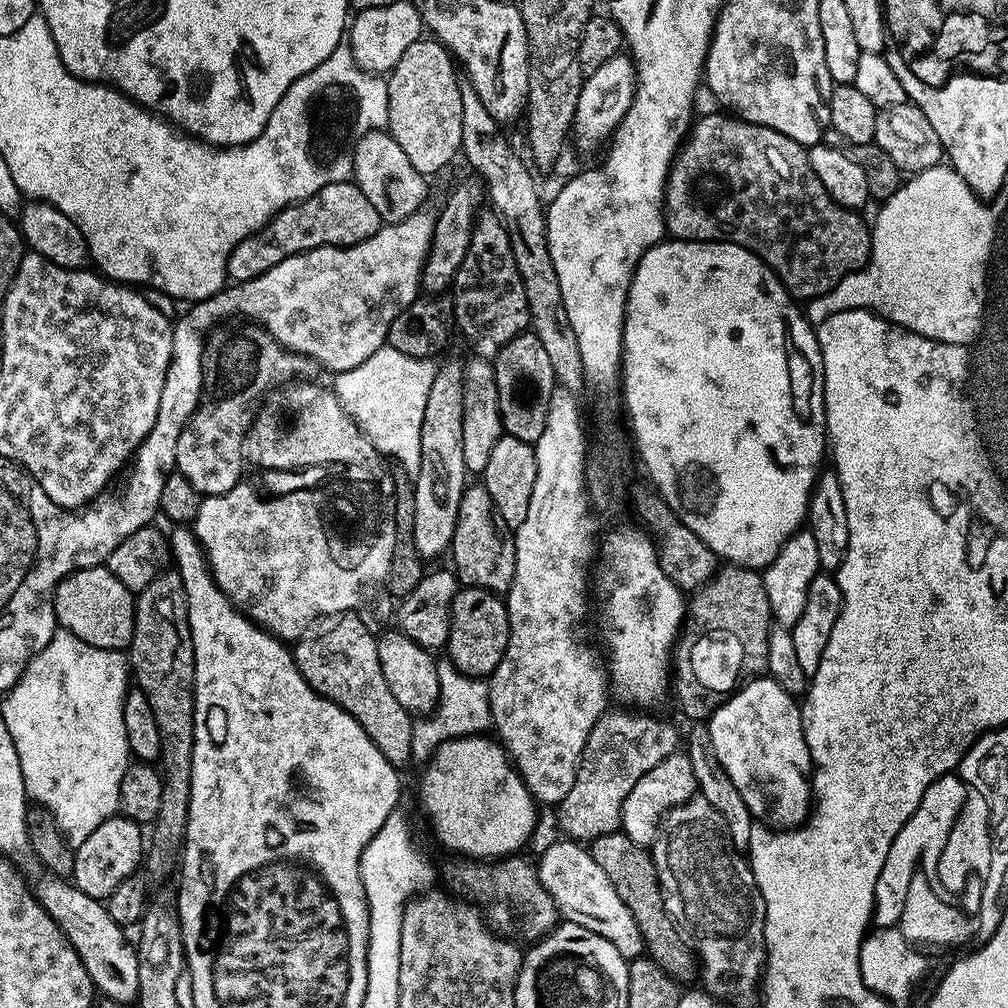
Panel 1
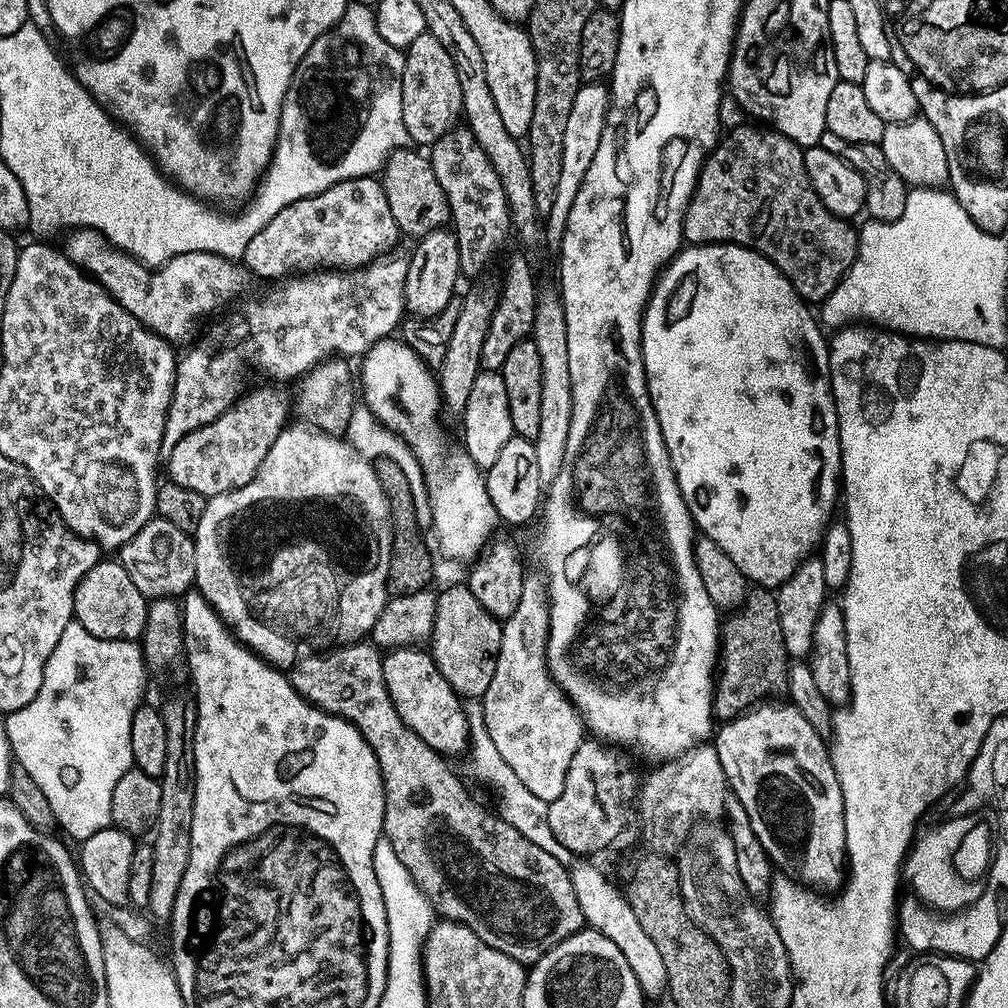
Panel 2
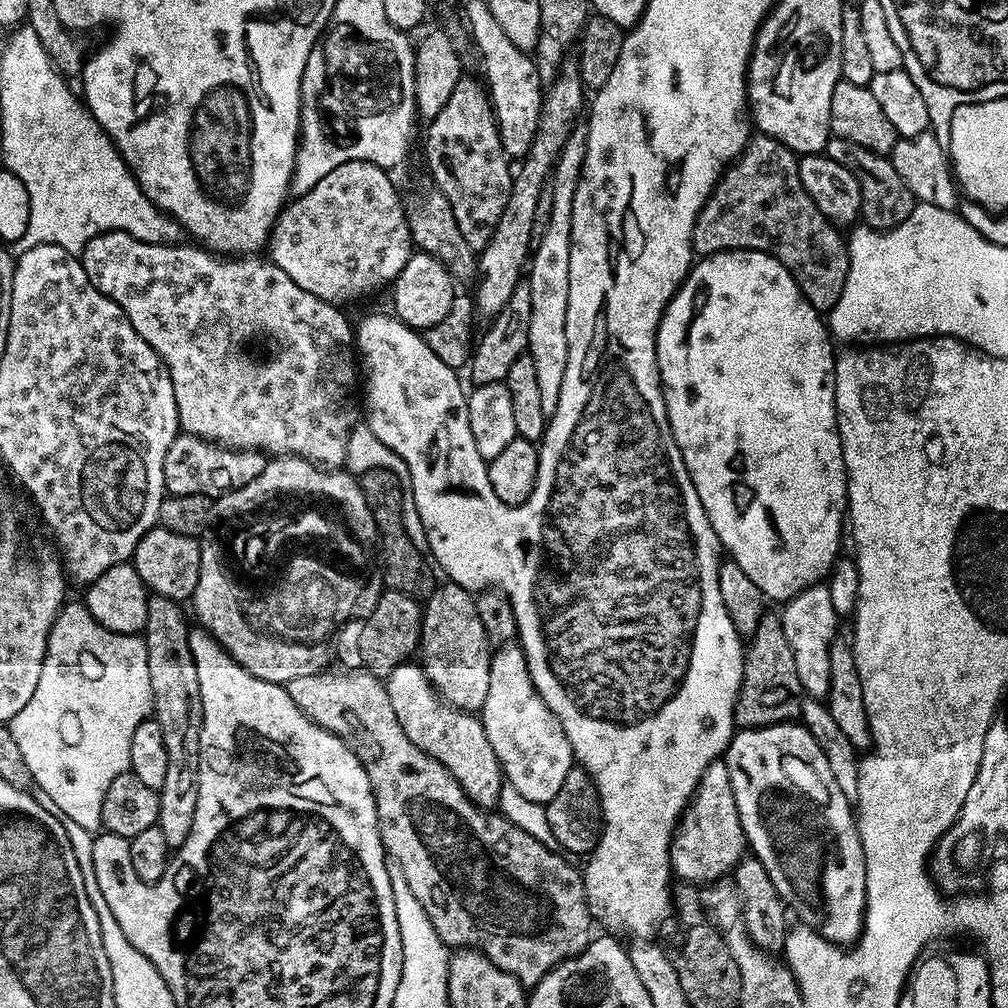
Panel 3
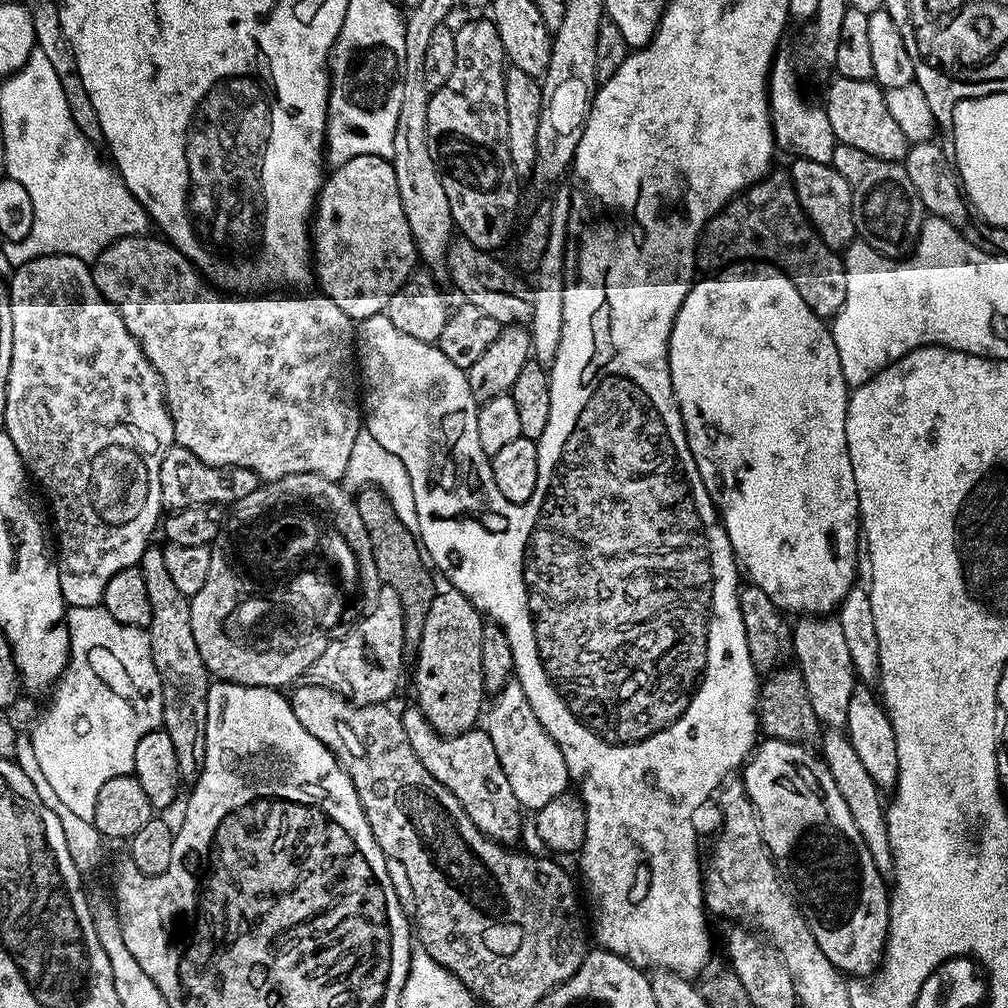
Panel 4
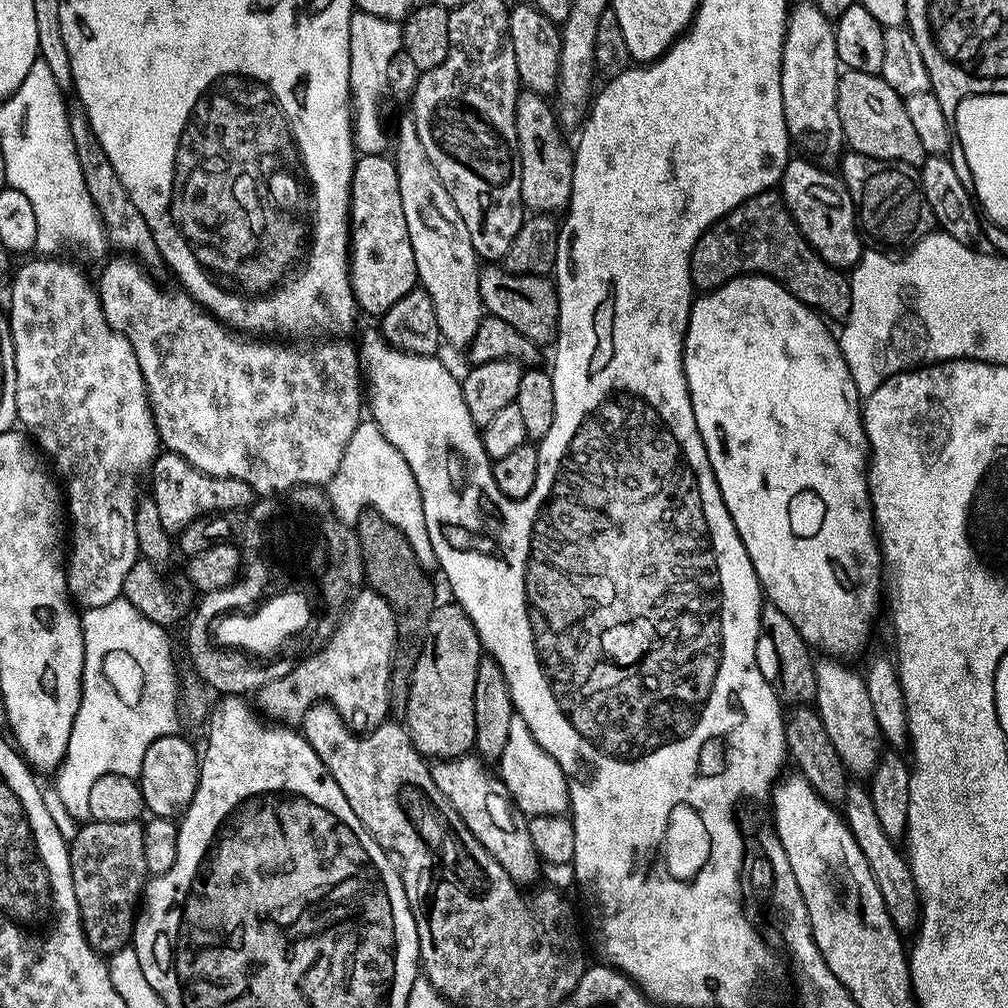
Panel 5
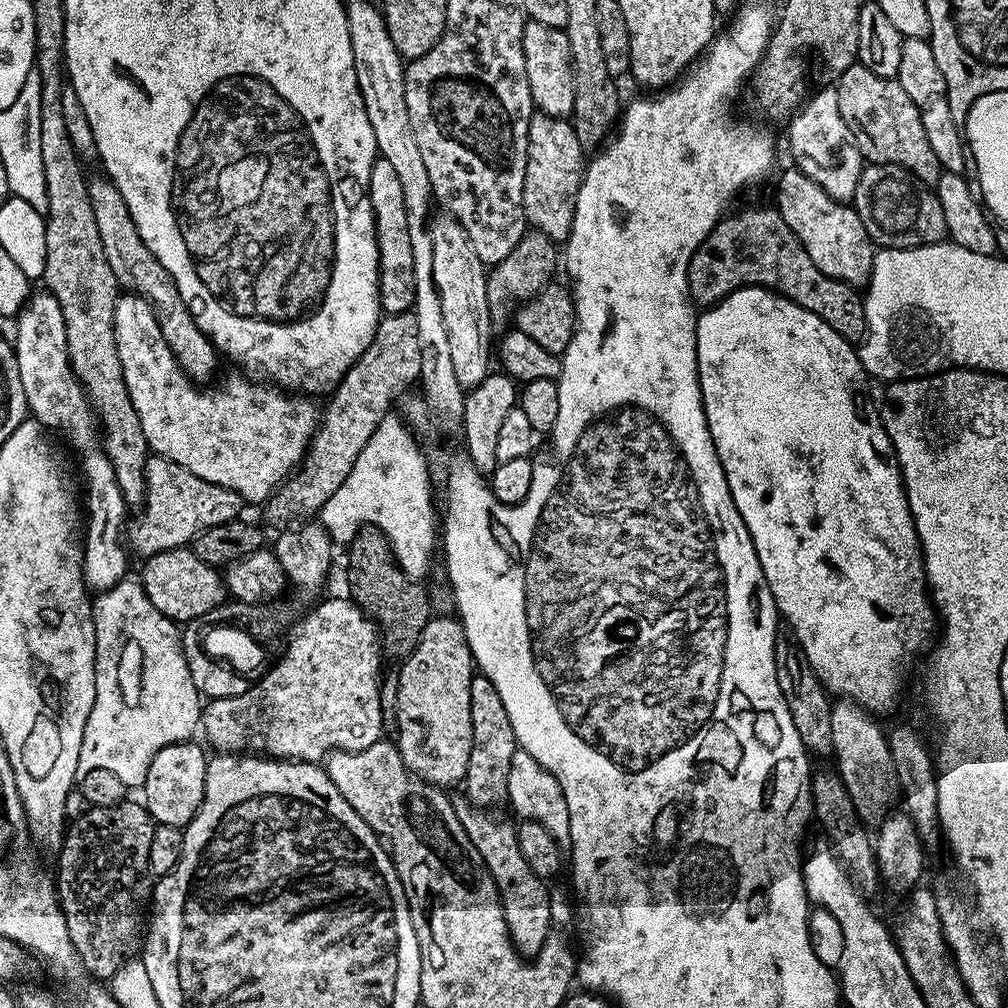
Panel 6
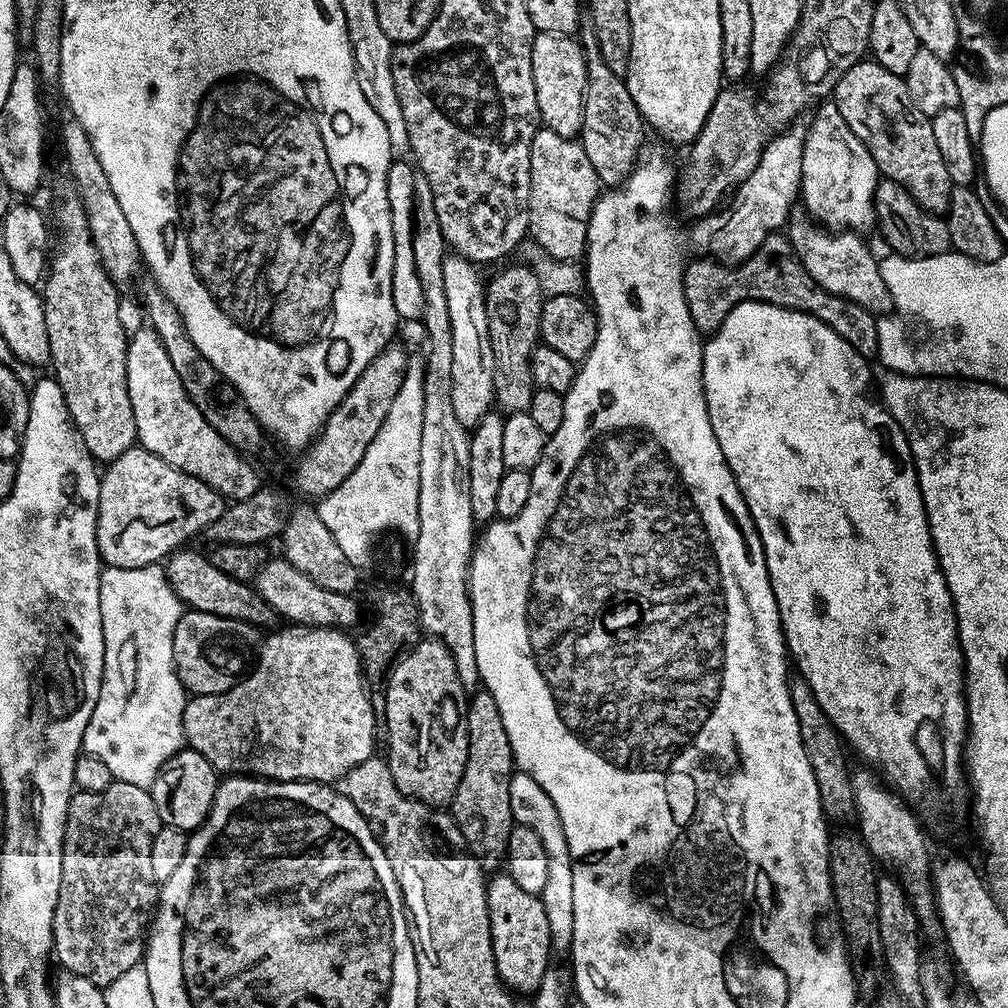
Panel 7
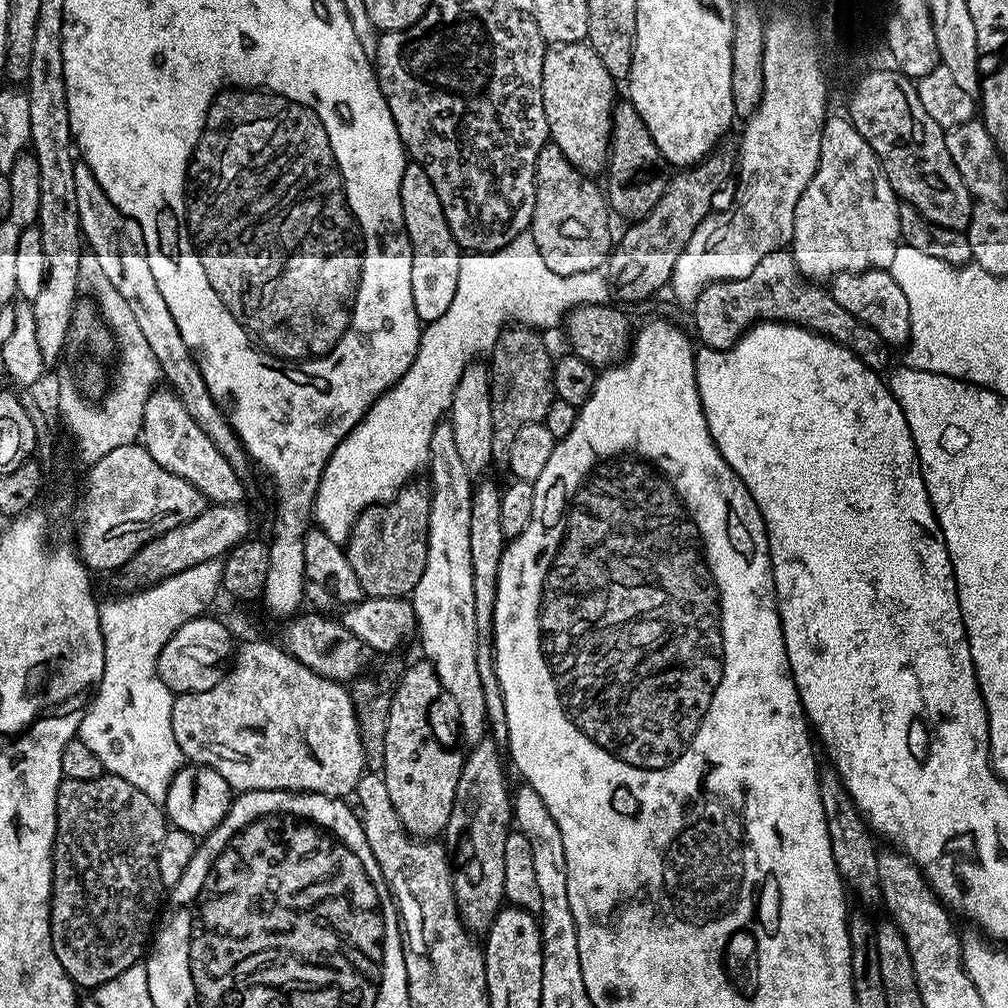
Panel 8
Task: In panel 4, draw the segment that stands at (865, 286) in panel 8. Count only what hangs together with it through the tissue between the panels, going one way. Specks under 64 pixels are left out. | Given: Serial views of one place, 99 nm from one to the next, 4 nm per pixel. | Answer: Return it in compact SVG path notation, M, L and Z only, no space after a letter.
M799 158L793 159L791 163L792 185L802 210L808 216L808 223L815 228L822 242L826 242L826 246L837 250L847 249L857 239L858 233L852 213L852 191L846 178L842 178L842 174L838 174L831 164Z

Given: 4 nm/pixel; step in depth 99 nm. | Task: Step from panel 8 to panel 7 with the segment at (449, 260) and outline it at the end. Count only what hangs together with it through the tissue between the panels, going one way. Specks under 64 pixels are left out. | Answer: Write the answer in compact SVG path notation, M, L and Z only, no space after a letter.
M404 158L393 159L386 178L386 196L390 198L390 214L392 215L392 229L394 230L392 293L394 294L394 306L396 307L397 317L401 321L419 321L424 315L424 295L422 294L422 282L418 278L418 270L414 260L414 246L412 245L418 172L409 161L408 164L404 161Z

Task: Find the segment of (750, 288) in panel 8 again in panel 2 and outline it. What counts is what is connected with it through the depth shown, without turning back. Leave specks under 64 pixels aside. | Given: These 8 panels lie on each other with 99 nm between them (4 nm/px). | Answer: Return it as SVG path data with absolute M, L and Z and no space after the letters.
M767 126L752 127L756 128L731 129L704 159L696 189L684 211L684 240L689 245L741 244L743 248L755 248L778 266L802 299L822 302L842 282L856 261L856 251L860 249L857 229L852 229L845 217L830 214L830 210L822 206L810 182L810 174L806 174L804 149L800 145Z

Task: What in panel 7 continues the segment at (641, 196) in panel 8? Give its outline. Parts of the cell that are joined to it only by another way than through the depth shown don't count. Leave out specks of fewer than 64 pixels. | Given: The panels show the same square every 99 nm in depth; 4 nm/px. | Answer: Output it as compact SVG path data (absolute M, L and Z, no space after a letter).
M587 18L581 19L578 39L588 63L588 85L578 139L586 150L586 158L590 158L590 166L594 166L601 185L619 186L638 163L638 157L645 147L646 125L638 106L634 106L634 98L630 98L625 77L614 74L614 70L602 62L594 26Z

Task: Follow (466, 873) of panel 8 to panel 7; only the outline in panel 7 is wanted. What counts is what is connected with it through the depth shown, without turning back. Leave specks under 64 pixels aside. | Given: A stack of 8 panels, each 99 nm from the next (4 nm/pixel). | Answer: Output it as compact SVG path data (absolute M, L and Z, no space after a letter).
M487 690L475 691L468 704L468 757L466 770L462 770L462 782L458 782L458 790L454 794L450 811L456 820L458 830L462 830L462 838L467 851L481 862L496 860L505 855L510 842L510 830L514 823L510 810L510 782L514 775L514 761L510 750L510 738L506 734L506 725L502 723L502 713L498 711L498 702L494 702L492 693Z

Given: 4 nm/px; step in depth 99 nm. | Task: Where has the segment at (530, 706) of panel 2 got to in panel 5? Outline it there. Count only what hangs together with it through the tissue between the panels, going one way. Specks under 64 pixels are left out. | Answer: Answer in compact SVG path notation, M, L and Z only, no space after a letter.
M513 715L510 722L506 748L502 750L498 767L498 776L504 782L504 789L525 817L559 816L569 811L568 777L562 774L558 762L554 762L554 758L550 758L550 754L538 746L534 734L530 734L530 726L526 726L518 715Z

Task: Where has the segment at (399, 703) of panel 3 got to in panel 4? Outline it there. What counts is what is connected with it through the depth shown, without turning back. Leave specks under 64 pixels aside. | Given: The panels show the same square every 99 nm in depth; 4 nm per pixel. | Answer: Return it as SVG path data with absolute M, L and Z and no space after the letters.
M415 706L401 711L399 717L406 738L410 738L410 747L418 754L418 762L422 762L422 766L458 798L462 810L470 814L470 822L492 840L505 846L515 845L515 840L517 843L521 839L526 820L520 817L520 803L514 798L514 790L510 790L510 778L506 778L502 762L498 762L498 750L494 750L494 742L490 742L487 731L477 726L457 736L443 736L426 722L422 710Z

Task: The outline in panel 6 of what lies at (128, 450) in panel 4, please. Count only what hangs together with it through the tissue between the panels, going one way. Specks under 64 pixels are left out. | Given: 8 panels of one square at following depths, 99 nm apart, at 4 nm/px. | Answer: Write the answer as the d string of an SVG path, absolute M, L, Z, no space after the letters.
M40 290L37 296L36 293L29 295L28 303L24 305L16 322L14 347L18 374L22 374L22 390L26 390L28 411L45 429L52 431L53 428L61 432L80 451L80 472L84 475L82 492L86 497L84 582L93 593L99 594L107 588L113 588L119 580L125 579L127 573L124 571L128 568L129 553L122 539L126 528L126 505L118 490L114 466L110 466L110 458L103 447L98 446L98 421L92 405L88 403L84 387L72 373L72 363L68 361L66 326L58 300L47 290Z

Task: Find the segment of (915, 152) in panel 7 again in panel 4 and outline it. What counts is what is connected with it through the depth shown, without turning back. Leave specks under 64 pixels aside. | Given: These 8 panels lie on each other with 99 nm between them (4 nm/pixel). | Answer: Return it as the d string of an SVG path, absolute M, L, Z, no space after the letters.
M836 76L833 81L822 107L830 118L837 141L855 146L857 150L866 150L866 154L874 154L874 158L903 162L908 157L910 145L906 134L902 134L898 122L894 122L890 109L886 107L885 89L872 80Z

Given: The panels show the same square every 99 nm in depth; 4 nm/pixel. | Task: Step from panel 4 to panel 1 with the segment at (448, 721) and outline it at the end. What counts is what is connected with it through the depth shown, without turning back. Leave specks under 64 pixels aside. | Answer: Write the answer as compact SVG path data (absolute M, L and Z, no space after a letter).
M461 587L452 603L450 618L450 634L446 645L447 659L460 672L477 678L491 677L492 671L502 662L502 654L506 654L506 646L510 638L510 622L508 621L508 605L497 593L481 588Z

